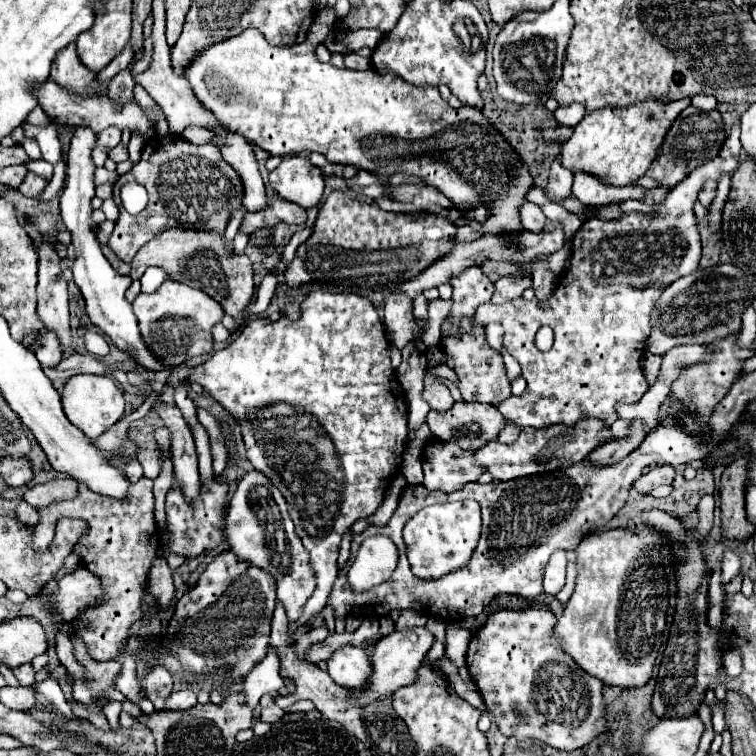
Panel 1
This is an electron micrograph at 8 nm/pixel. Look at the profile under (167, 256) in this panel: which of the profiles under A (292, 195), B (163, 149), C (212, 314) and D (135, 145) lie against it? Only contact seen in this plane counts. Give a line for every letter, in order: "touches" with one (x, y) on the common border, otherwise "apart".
A: apart
B: touches (169, 228)
C: touches (200, 290)
D: apart

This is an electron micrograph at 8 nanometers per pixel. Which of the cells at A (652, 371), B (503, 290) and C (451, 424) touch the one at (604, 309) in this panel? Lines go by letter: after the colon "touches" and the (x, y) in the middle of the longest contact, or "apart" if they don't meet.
A: touches (642, 370)
B: touches (506, 301)
C: touches (501, 414)

